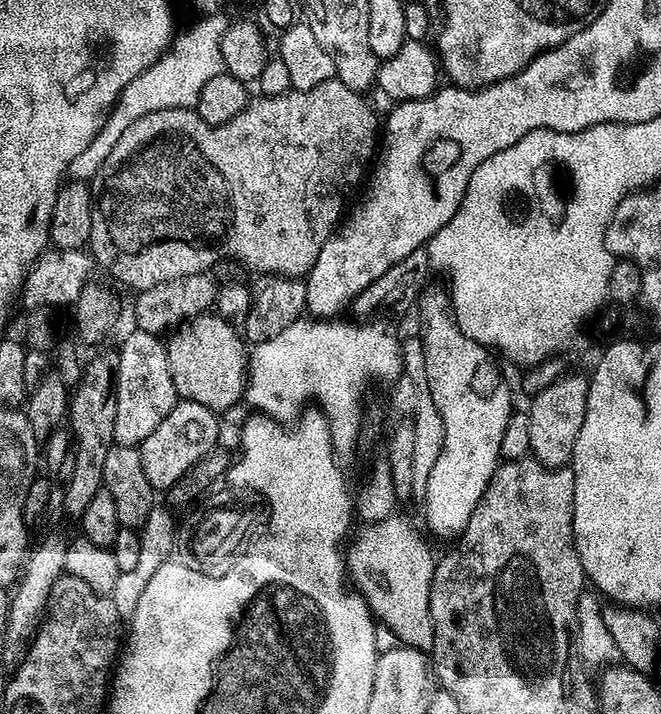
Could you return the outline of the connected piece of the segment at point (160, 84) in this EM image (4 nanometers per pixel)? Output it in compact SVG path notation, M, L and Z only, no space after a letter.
M208 14L197 24L192 24L184 33L177 35L172 43L165 47L160 53L160 57L148 68L141 68L138 78L134 78L124 87L122 94L112 105L107 120L99 132L96 133L94 142L70 162L67 175L73 180L91 181L96 175L102 162L114 150L114 142L122 138L122 130L138 118L146 114L154 114L154 110L166 110L167 108L191 108L195 109L199 102L199 96L202 94L202 88L206 82L210 81L215 75L224 71L222 62L222 34L228 29L229 21L219 20L221 17L216 14Z

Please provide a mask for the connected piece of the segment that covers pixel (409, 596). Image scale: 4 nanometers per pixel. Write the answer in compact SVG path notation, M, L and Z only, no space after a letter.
M399 514L369 523L346 552L346 568L355 589L360 592L372 615L397 636L405 648L431 649L434 626L430 614L432 575L438 560L411 524Z

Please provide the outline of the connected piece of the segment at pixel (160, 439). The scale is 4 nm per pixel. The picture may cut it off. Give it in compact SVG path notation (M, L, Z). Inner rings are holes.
M180 400L162 418L162 422L154 429L150 438L138 445L142 454L142 466L146 470L146 478L150 478L150 486L154 490L166 490L186 474L199 460L217 447L220 436L220 424L217 413L193 400Z

